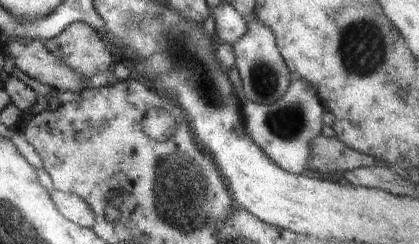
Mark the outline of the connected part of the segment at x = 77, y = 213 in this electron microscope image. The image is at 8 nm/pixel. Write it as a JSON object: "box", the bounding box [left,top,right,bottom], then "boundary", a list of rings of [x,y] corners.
{"box":[47,187,94,228],"boundary":[[[54,187],[47,191],[52,199],[56,210],[60,212],[65,219],[71,220],[74,224],[84,228],[94,226],[94,213],[90,210],[90,205],[86,204],[80,196],[74,193],[67,193],[56,190]]]}

